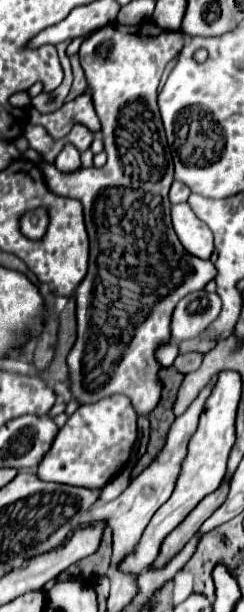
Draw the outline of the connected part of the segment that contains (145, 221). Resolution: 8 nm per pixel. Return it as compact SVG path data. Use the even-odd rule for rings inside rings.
M151 21L131 26L116 22L86 37L78 55L96 115L102 123L104 149L108 161L100 169L78 169L70 175L60 173L54 165L42 165L46 187L52 193L78 199L84 205L86 231L90 237L88 275L74 293L78 339L72 351L68 353L70 391L82 403L96 403L112 393L124 393L132 399L132 405L138 415L148 415L160 401L160 365L154 353L158 343L170 339L170 317L172 309L176 307L176 301L180 301L192 291L204 289L204 285L216 277L216 267L212 265L212 261L200 261L198 257L190 257L188 251L180 245L170 223L168 189L174 181L174 165L156 97L164 67L170 59L180 53L184 39L186 37L180 31L164 31ZM104 189L112 189L122 195L98 197ZM130 191L136 193L136 197L130 197Z

